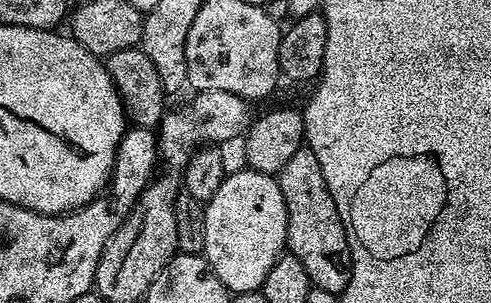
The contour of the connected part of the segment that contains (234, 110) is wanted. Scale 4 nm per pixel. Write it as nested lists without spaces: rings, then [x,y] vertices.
[[[200,90],[193,97],[187,106],[182,106],[179,110],[171,109],[163,114],[156,130],[161,165],[167,166],[176,176],[183,173],[199,148],[219,144],[231,139],[232,136],[245,135],[252,121],[251,103],[232,92]]]

